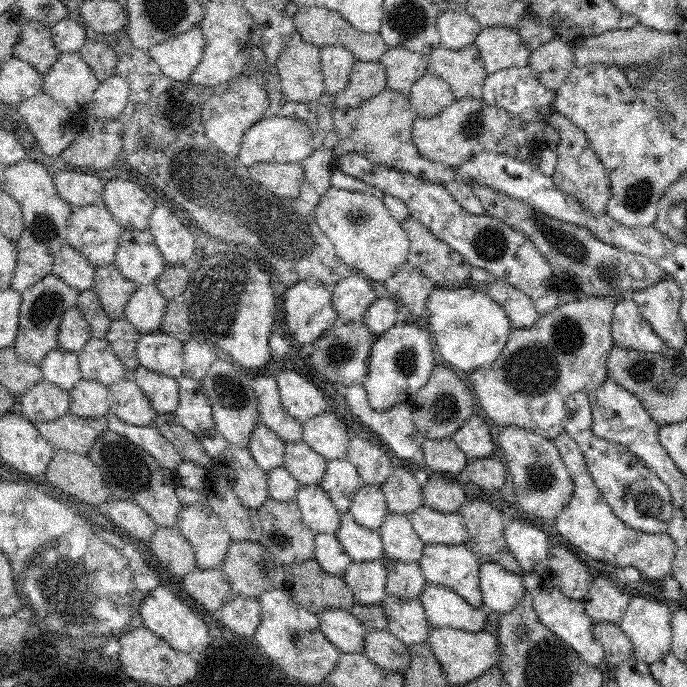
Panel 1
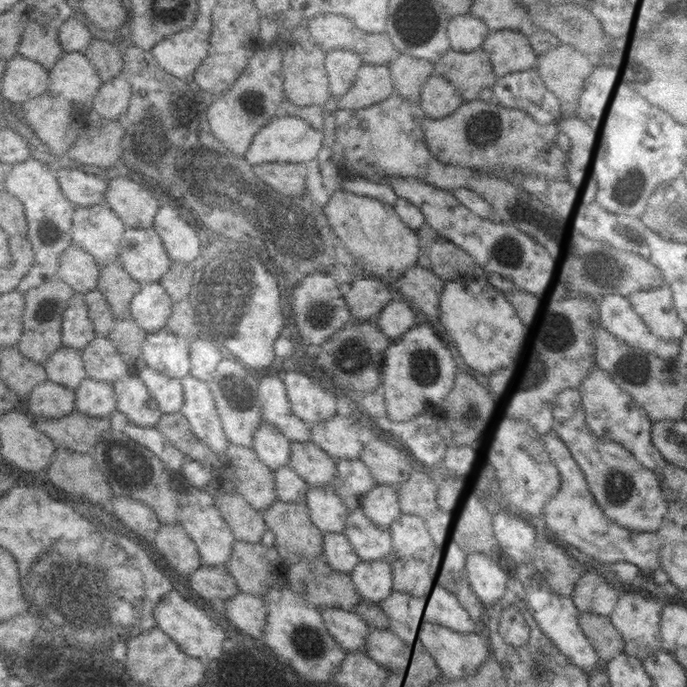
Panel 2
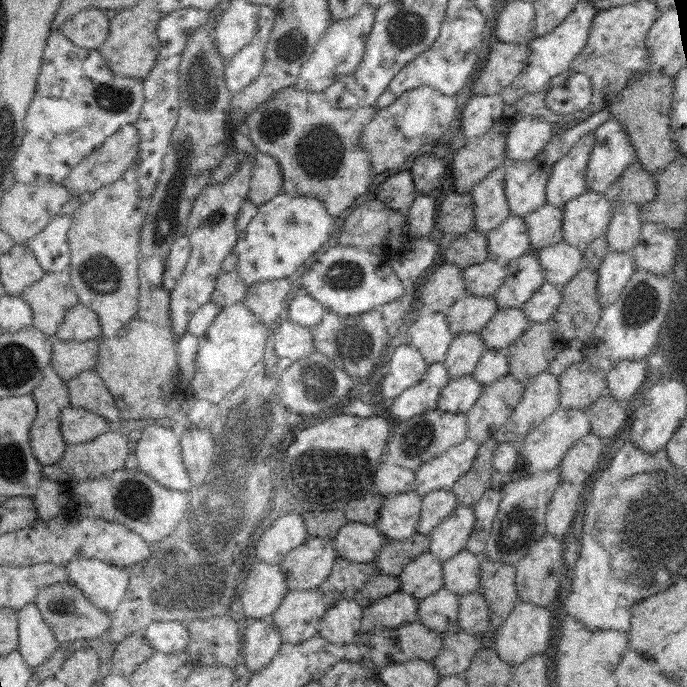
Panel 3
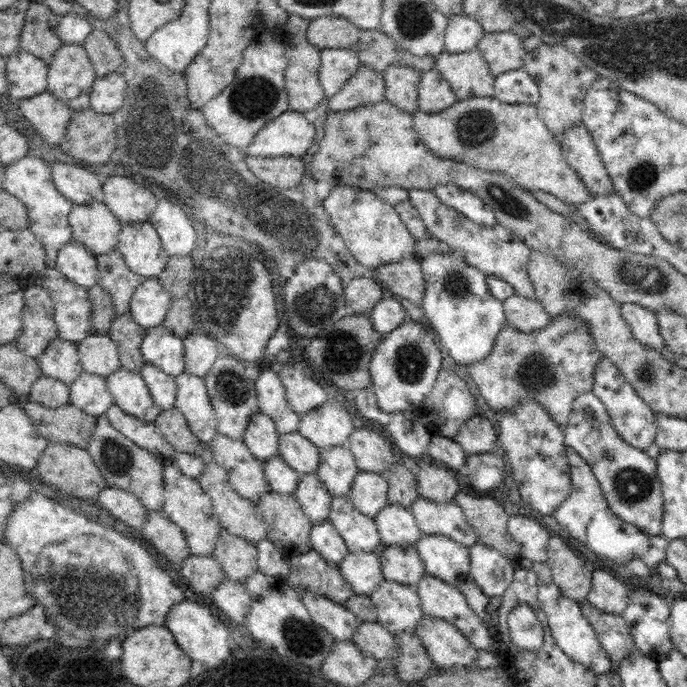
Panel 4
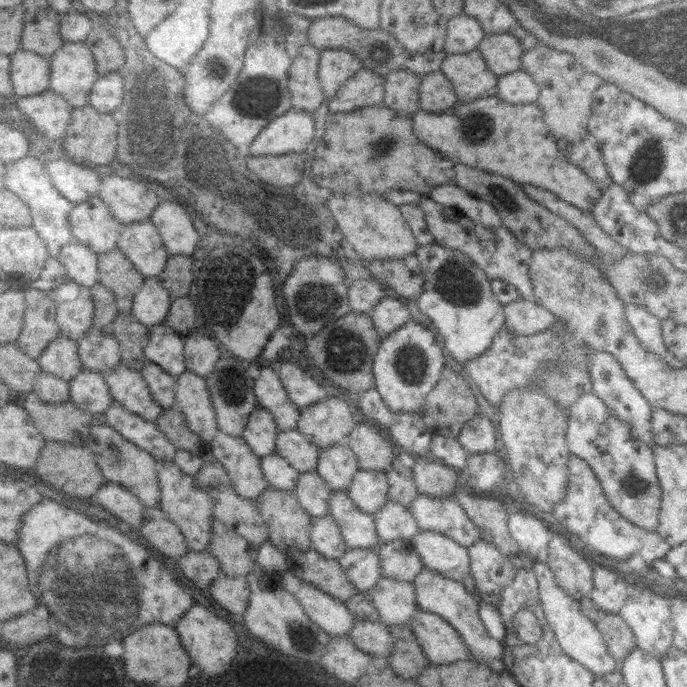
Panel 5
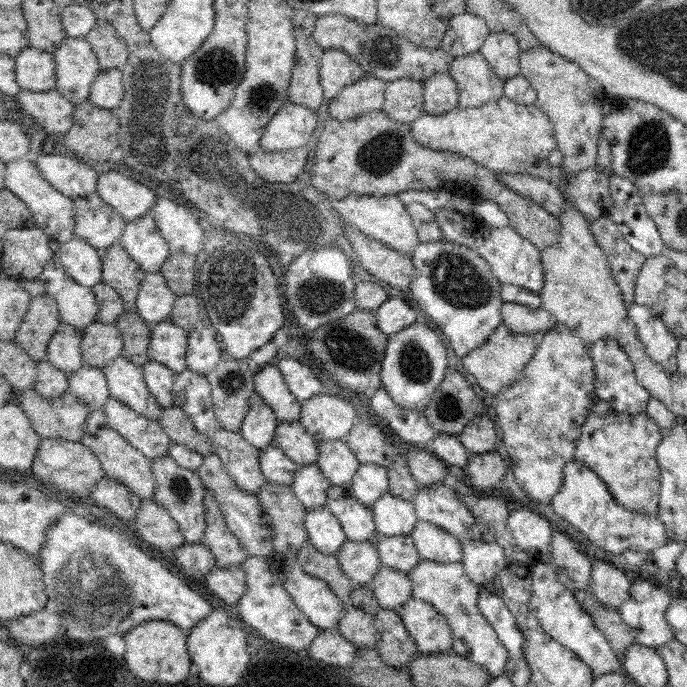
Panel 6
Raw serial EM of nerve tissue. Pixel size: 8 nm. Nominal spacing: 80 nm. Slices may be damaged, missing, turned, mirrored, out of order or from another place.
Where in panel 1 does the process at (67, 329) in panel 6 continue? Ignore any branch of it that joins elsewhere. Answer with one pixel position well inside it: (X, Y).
(62, 367)

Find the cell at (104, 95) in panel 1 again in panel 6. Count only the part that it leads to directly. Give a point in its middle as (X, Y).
(109, 91)

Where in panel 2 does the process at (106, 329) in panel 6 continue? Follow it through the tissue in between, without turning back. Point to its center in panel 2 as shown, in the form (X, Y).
(103, 359)

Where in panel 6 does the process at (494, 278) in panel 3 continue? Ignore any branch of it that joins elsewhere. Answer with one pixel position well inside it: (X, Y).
(371, 483)

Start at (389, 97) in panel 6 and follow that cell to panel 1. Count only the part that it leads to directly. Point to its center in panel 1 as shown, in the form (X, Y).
(405, 68)

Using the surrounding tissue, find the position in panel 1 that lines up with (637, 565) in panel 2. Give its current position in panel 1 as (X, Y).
(647, 568)

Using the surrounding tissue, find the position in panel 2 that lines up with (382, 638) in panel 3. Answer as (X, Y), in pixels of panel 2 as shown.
(52, 303)

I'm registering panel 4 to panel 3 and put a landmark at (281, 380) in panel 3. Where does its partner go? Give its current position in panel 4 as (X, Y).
(325, 273)

